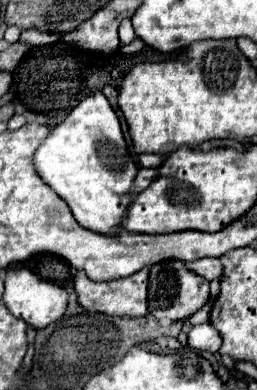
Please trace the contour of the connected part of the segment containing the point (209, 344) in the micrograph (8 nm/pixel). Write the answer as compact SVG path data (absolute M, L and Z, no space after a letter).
M206 322L206 324L192 326L192 330L188 334L188 344L196 350L218 352L218 348L222 346L222 338L220 338L218 330L210 322Z

